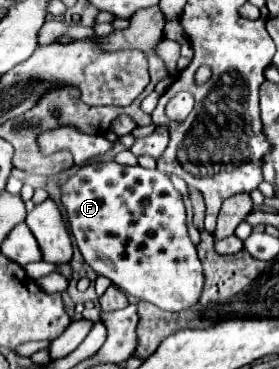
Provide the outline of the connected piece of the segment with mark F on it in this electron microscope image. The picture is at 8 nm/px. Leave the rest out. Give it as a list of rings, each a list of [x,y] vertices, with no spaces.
[[[94,161],[94,163],[86,163],[82,167],[78,167],[78,171],[74,175],[70,175],[66,179],[66,183],[60,185],[60,201],[66,209],[66,215],[68,215],[68,223],[70,223],[70,231],[76,239],[76,245],[84,257],[84,261],[98,273],[98,275],[104,275],[108,277],[116,287],[120,287],[126,295],[132,295],[136,299],[142,299],[142,301],[150,301],[154,303],[156,307],[160,309],[166,309],[166,311],[182,311],[182,309],[188,309],[192,303],[196,303],[196,299],[200,297],[200,291],[202,291],[202,283],[204,283],[204,275],[202,275],[202,265],[200,265],[200,259],[198,259],[198,253],[196,253],[196,247],[194,243],[190,241],[188,237],[188,225],[186,225],[186,205],[184,205],[184,199],[182,199],[182,193],[172,185],[172,181],[160,173],[158,169],[144,169],[140,165],[120,165],[116,161]]]

